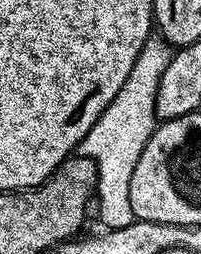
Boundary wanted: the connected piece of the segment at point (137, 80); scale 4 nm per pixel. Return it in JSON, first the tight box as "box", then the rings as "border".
{"box":[79,36,175,230],"border":[[[151,36],[143,44],[139,56],[135,56],[135,64],[131,64],[131,72],[123,88],[107,104],[107,108],[95,120],[91,132],[83,136],[79,147],[80,157],[95,160],[97,169],[97,188],[95,191],[95,214],[101,217],[105,230],[127,228],[127,224],[135,221],[131,208],[131,172],[135,172],[135,164],[147,148],[147,140],[153,135],[159,119],[155,112],[155,92],[159,88],[159,80],[163,80],[163,72],[167,72],[167,64],[175,53],[164,38]]]}

